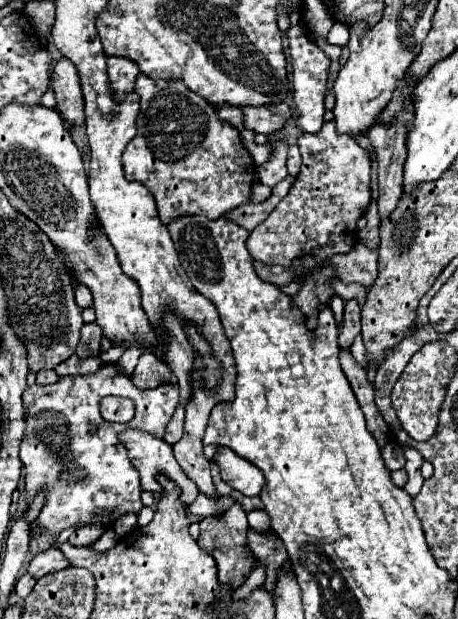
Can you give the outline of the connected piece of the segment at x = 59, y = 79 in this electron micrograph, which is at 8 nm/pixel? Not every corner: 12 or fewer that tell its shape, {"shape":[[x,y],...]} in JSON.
{"shape":[[67,57],[53,65],[57,111],[73,125],[85,121],[79,75]]}

